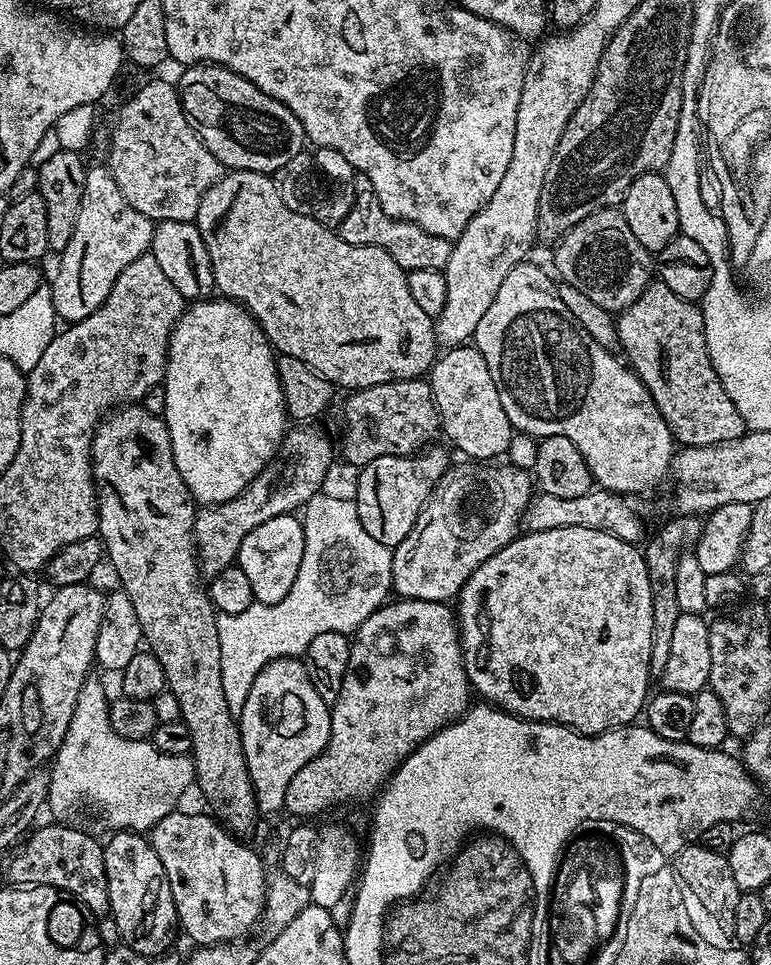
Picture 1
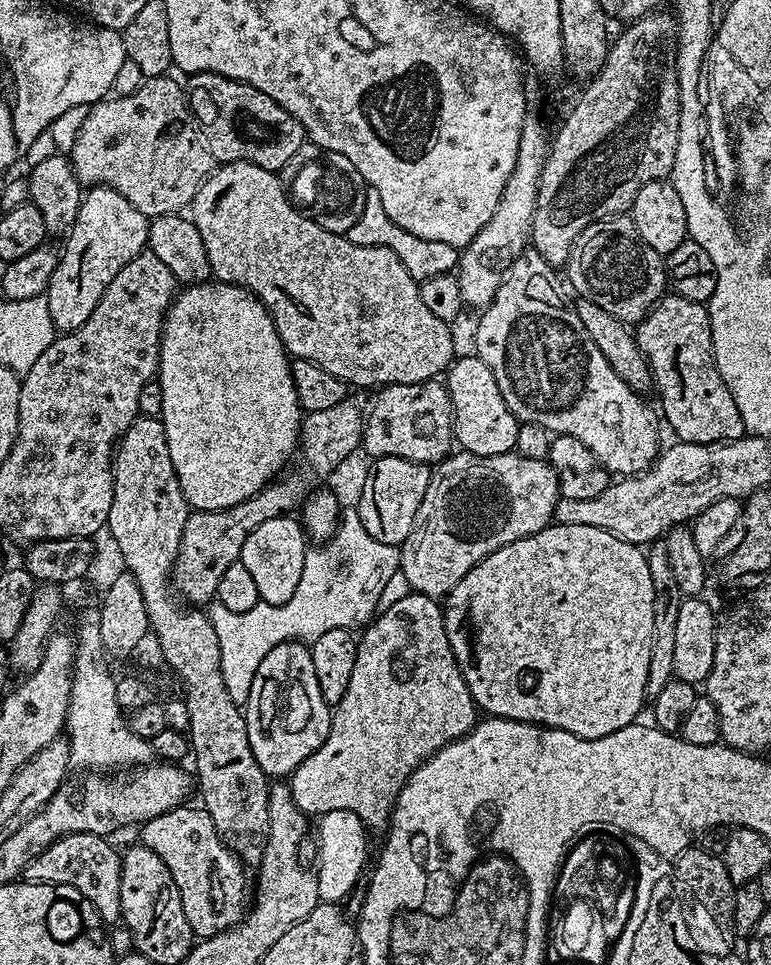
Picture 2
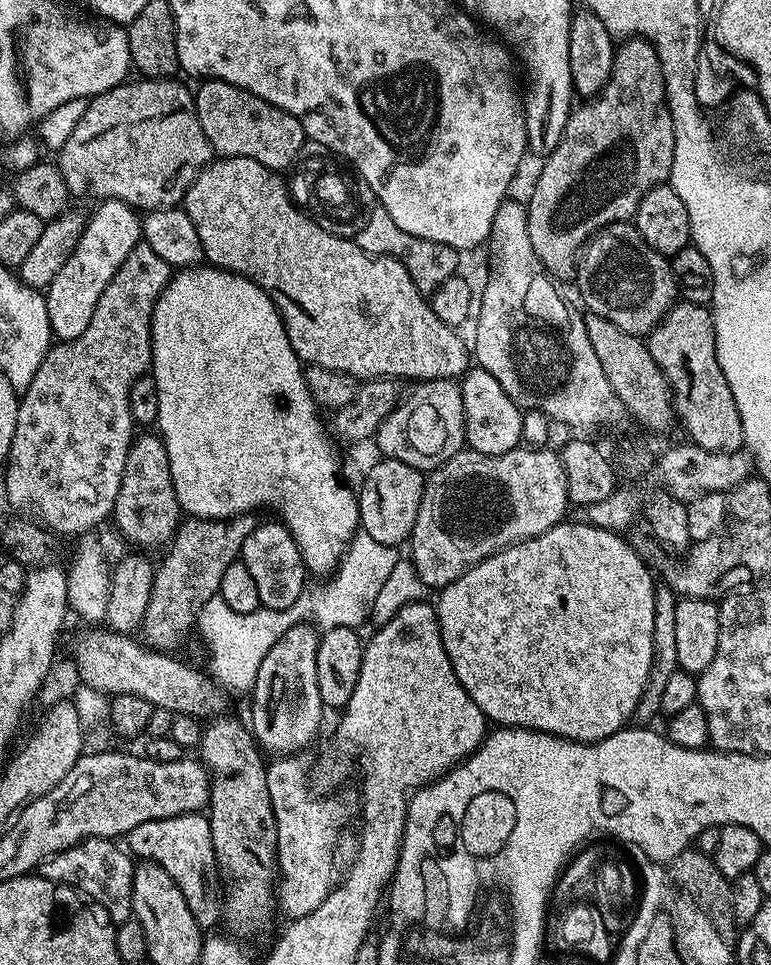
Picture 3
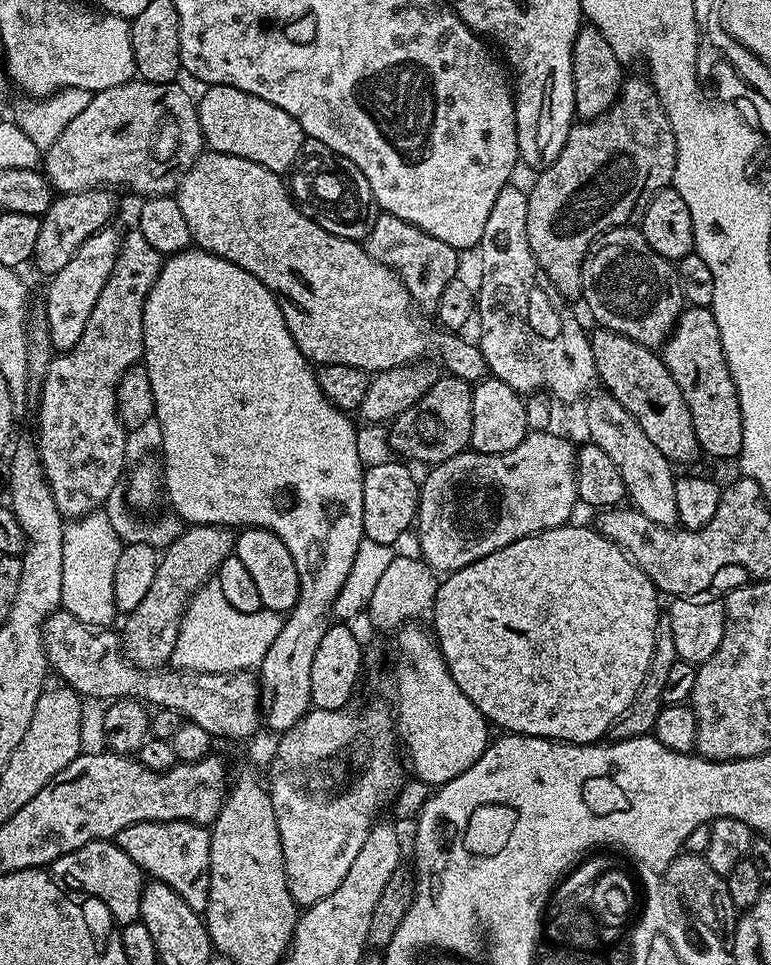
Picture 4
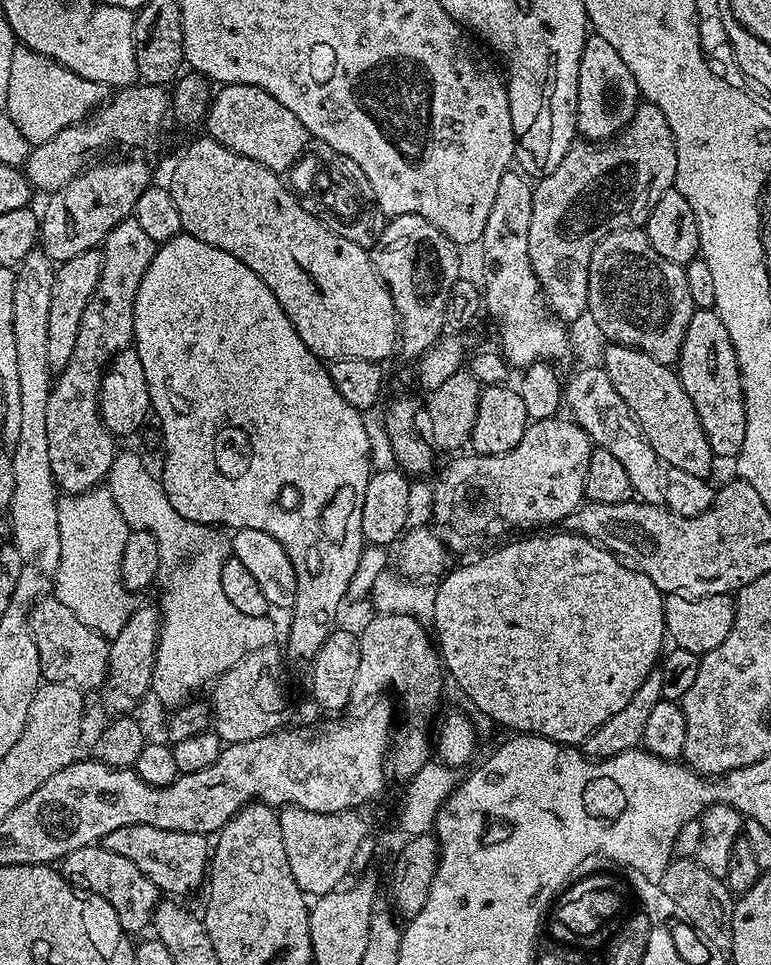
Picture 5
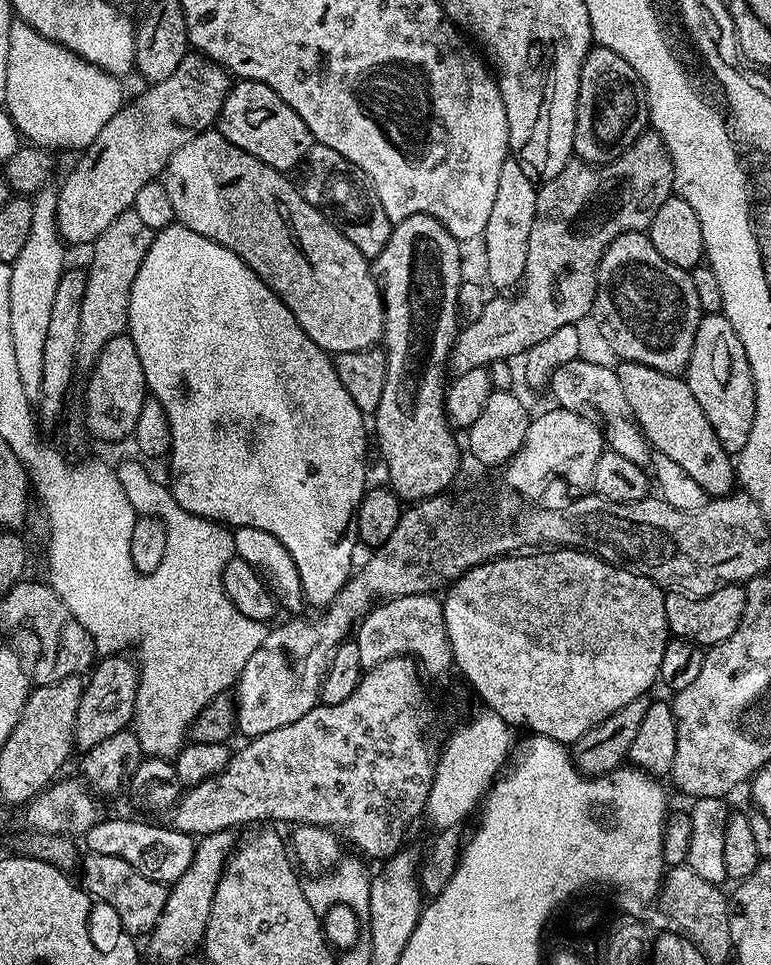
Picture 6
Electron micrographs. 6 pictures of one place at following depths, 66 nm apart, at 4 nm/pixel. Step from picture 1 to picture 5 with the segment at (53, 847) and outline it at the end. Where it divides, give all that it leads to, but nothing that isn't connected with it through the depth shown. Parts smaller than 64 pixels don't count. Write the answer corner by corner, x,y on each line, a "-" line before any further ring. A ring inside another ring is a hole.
100,844
82,846
66,854
62,861
62,875
73,888
106,898
114,906
126,934
140,932
144,927
149,927
156,905
162,899
160,889
154,886
154,882
150,882
150,878
146,878
146,874
142,874
142,870
138,870
138,866
134,866
134,862
130,862
130,858
122,858
122,854
110,854
110,850

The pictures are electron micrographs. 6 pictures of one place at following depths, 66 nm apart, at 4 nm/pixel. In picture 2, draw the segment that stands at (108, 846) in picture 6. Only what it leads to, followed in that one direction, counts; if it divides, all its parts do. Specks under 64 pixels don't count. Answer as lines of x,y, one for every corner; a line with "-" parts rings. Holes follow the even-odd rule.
181,806
166,814
158,814
158,818
150,818
139,825
138,840
150,850
154,850
154,854
158,854
162,862
166,862
178,886
178,894
182,898
182,910
186,914
186,922
190,922
193,937
203,938
233,928
244,919
246,905
250,900
250,886
248,890
248,876
244,873
246,871
244,861
225,845
223,835
214,826
214,818
210,818
210,814
202,806
188,807

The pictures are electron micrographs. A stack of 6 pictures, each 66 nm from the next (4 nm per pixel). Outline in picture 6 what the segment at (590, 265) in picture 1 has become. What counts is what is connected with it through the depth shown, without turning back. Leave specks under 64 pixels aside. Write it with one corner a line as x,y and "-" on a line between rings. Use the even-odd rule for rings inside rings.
627,232
614,238
602,254
596,271
591,315
599,319
603,337
610,342
611,349
621,361
629,360
654,370
680,374
690,362
690,350
694,350
694,334
702,313
691,275
685,269
666,262
666,258
654,250
654,242
644,232

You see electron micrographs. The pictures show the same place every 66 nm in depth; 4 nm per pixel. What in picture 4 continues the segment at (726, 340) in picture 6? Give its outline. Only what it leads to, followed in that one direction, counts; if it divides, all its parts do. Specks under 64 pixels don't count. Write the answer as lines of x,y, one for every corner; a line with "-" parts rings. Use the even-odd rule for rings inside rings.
685,307
662,346
662,359
674,382
678,382
678,390
682,390
686,406
690,406
690,418
694,422
694,434
700,443
700,452
709,452
724,460
731,456
732,459
739,457
742,450
742,410
738,402
738,390
722,350
722,334
711,307

